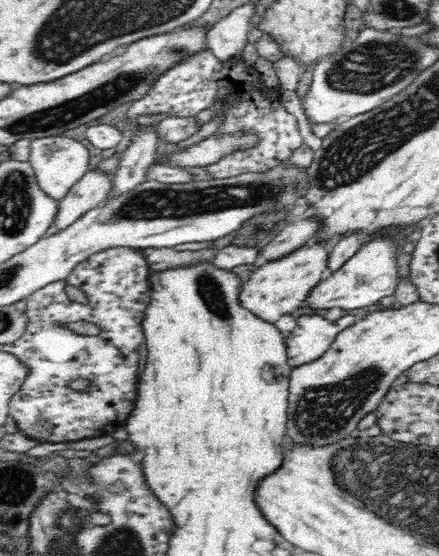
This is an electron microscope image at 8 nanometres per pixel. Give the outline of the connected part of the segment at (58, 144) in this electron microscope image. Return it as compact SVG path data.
M67 136L33 139L30 144L29 163L37 175L37 183L47 195L61 200L70 188L89 170L89 150L81 141Z

